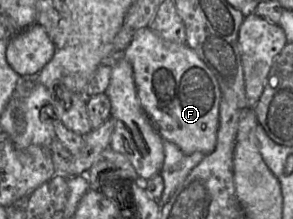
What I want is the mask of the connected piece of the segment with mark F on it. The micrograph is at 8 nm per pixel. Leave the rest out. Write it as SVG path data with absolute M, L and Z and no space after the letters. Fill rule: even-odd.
M148 27L142 29L135 35L133 40L130 42L128 47L123 51L121 55L132 65L134 81L140 105L146 113L146 115L148 116L151 123L153 124L153 126L155 127L155 129L157 130L157 132L162 137L162 139L174 143L184 154L192 154L197 151L203 152L204 154L211 153L215 149L217 142L219 109L222 95L218 81L216 80L214 74L200 59L197 53L193 49L191 49L187 44L177 44L163 39Z

